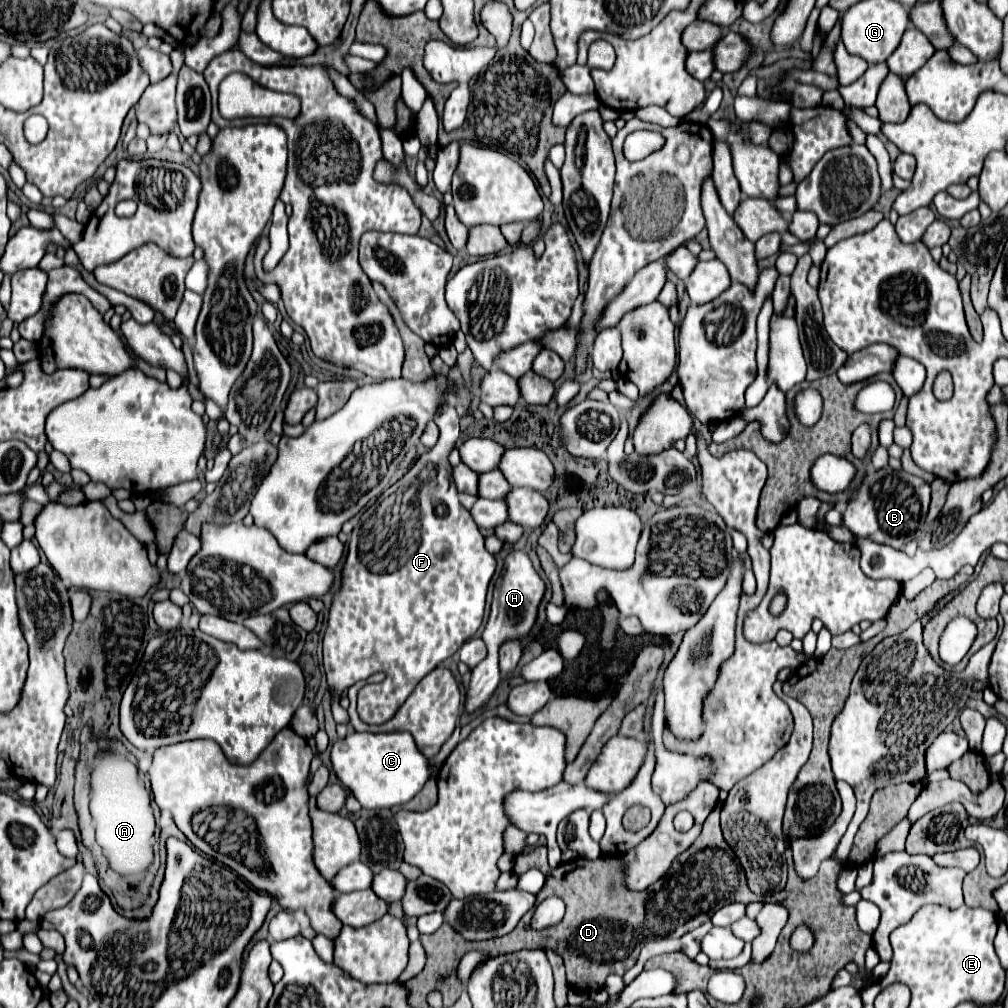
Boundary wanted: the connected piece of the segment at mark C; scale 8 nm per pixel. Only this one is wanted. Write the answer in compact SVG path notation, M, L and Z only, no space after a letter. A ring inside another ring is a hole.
M350 732L344 740L336 740L330 752L330 770L336 774L340 784L360 802L362 808L392 808L396 804L406 804L412 800L430 778L428 760L416 748L414 738L408 732Z

